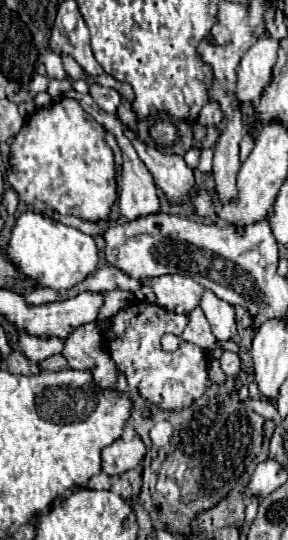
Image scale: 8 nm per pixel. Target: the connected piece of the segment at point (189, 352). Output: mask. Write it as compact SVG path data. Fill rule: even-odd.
M134 301L130 303L126 309L118 311L114 317L110 317L106 321L106 329L102 331L102 339L104 345L108 347L116 367L120 373L124 373L128 387L134 387L142 399L154 403L158 409L164 411L182 411L186 407L190 407L196 399L200 399L206 391L206 379L208 379L208 363L206 363L206 353L204 349L200 349L194 343L182 343L174 353L166 353L160 347L160 339L166 333L174 333L174 335L182 335L184 327L188 325L188 317L180 315L180 313L170 313L158 305L152 303L144 303L144 301Z

